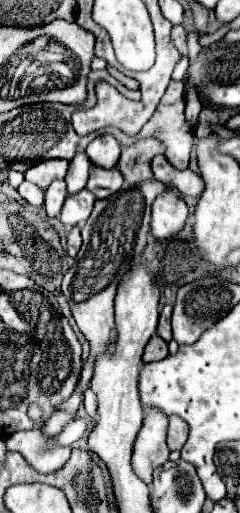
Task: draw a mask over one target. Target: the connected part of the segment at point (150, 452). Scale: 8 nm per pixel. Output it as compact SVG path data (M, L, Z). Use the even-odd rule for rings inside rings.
M150 411L144 417L144 425L134 443L132 467L134 473L146 483L152 483L154 469L162 467L168 461L170 449L166 447L166 429L168 417L160 415L160 411Z

